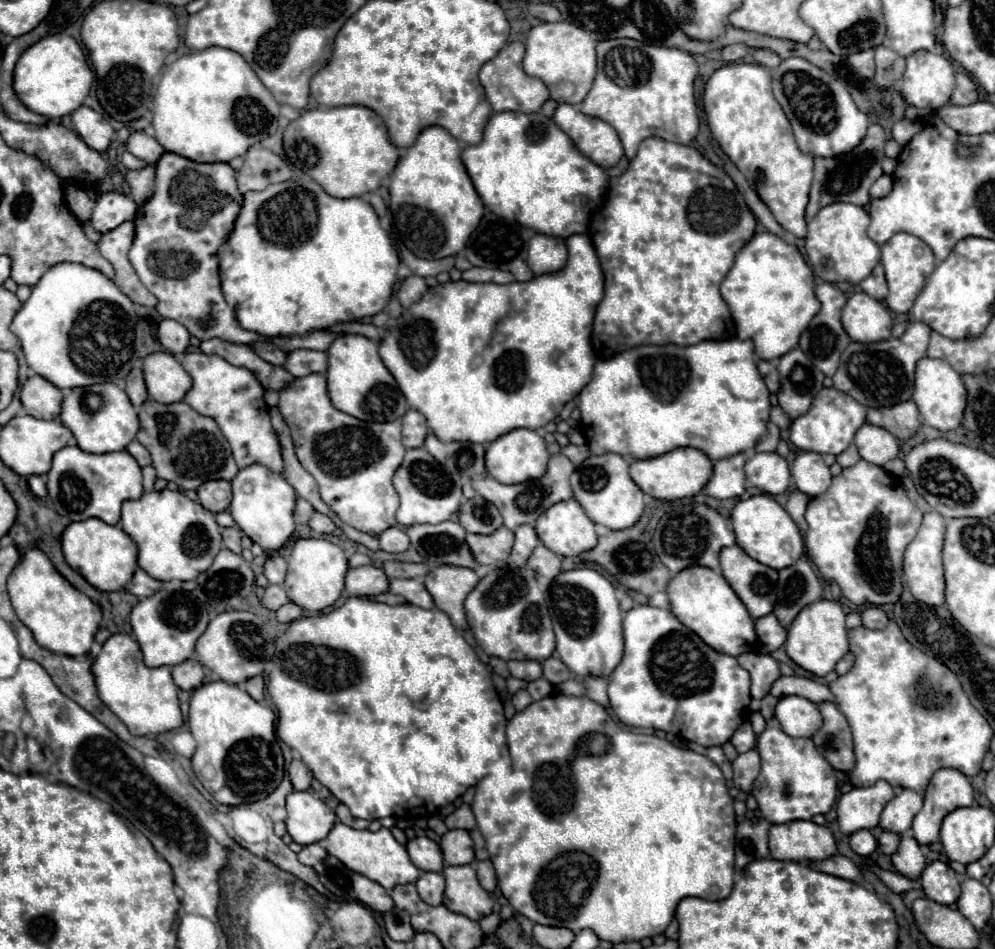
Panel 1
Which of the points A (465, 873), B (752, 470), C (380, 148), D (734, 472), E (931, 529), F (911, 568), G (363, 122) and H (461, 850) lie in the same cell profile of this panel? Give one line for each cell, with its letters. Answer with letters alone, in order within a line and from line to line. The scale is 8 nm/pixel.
A
B
C G
D
E F
H

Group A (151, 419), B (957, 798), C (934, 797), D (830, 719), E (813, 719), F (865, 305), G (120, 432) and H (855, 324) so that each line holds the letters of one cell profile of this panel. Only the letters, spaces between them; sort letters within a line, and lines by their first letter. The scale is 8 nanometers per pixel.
A
B C
D
E
F H
G

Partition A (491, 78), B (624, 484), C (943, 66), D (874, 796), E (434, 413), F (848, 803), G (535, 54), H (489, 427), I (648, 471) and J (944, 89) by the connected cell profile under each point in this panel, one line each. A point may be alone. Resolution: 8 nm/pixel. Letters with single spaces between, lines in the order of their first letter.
A
B
C J
D F
E H
G
I

